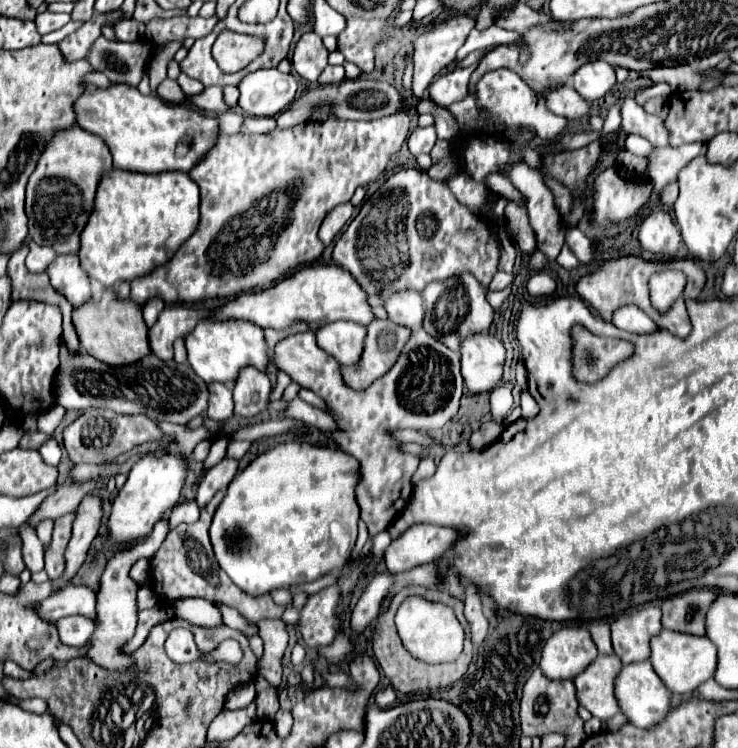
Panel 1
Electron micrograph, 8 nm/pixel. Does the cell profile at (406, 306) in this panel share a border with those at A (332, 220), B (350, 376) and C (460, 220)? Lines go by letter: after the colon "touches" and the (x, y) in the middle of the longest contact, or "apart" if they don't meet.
A: apart
B: touches (399, 324)
C: touches (403, 290)

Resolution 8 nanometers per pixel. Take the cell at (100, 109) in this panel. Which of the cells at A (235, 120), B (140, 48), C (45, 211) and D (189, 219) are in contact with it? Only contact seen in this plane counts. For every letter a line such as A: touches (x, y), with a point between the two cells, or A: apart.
A: touches (219, 124)
B: touches (125, 84)
C: touches (102, 141)
D: touches (151, 173)

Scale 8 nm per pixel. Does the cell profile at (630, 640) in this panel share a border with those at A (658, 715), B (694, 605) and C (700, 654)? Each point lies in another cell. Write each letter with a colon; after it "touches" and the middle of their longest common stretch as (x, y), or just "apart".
A: touches (635, 662)
B: touches (662, 615)
C: touches (649, 643)

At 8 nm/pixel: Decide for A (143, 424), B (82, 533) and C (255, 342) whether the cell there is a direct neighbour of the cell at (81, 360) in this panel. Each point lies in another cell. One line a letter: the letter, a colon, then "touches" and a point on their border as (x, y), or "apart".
A: touches (121, 413)
B: apart
C: touches (196, 374)

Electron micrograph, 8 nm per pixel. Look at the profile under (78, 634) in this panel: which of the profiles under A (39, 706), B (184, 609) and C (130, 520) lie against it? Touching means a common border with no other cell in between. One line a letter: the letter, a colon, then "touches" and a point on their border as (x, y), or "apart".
A: apart
B: apart
C: apart

